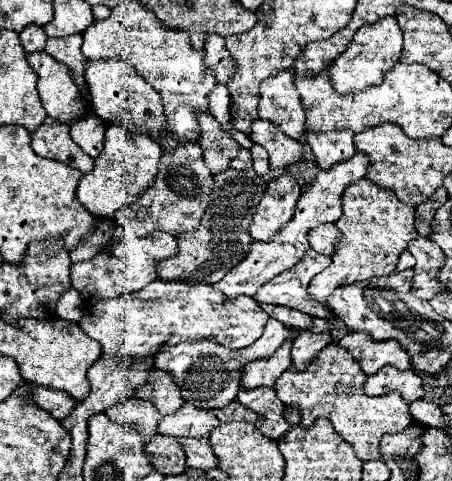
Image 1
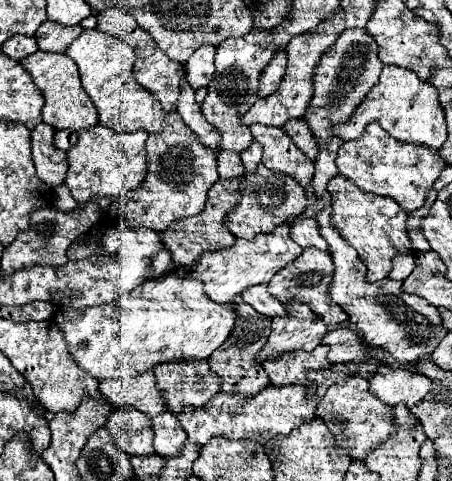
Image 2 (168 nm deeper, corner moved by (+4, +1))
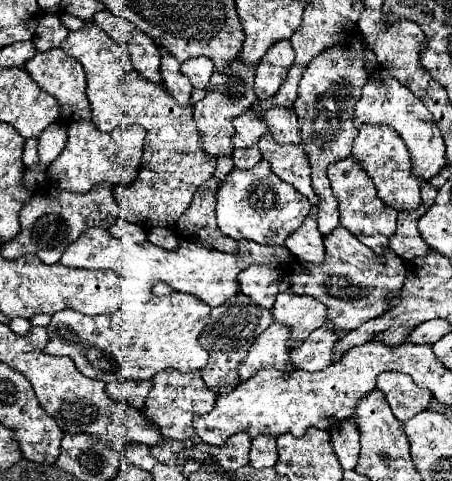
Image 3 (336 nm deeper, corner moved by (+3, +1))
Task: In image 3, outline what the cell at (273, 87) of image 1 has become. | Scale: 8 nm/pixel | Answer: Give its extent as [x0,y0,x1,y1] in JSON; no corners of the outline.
[254,40,294,100]

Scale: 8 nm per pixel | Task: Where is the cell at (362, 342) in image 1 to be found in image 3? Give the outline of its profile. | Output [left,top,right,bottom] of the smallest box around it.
[290,324,336,372]

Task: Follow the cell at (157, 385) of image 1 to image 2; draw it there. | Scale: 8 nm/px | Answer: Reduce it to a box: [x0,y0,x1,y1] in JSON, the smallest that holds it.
[99,370,167,416]

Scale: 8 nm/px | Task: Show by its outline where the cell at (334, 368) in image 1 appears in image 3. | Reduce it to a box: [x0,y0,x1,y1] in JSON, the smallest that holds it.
[238,322,292,382]

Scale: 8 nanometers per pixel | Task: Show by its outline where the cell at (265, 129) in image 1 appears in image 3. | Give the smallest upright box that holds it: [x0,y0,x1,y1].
[258,134,318,206]

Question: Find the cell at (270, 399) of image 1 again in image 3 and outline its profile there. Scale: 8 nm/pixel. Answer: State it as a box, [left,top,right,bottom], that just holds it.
[200,292,272,394]

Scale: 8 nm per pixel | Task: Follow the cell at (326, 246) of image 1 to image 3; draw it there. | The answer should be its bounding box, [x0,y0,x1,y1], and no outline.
[284,216,324,264]

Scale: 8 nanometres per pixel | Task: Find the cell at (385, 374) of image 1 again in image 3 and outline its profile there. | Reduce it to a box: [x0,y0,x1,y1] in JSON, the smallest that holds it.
[376,372,432,422]

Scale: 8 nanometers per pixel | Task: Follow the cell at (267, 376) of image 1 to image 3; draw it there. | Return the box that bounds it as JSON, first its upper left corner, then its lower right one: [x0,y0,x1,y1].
[272,290,326,344]

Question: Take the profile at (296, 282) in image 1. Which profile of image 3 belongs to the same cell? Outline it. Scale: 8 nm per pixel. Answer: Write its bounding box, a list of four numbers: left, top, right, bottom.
[290,226,404,330]

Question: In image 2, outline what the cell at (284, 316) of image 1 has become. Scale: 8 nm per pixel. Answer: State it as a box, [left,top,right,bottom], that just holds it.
[241,284,285,318]

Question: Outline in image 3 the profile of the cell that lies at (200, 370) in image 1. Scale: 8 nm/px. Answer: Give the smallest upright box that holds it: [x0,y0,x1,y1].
[142,368,216,440]

